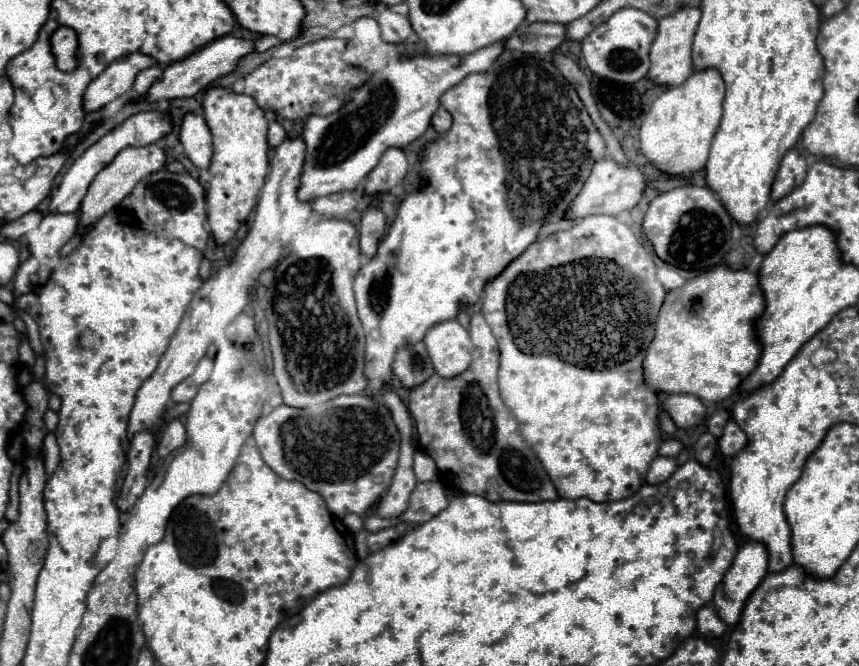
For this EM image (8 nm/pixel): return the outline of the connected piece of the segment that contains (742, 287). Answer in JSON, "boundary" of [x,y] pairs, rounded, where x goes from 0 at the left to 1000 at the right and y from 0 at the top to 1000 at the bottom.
{"boundary":[[[847,398],[815,410],[789,434],[789,449],[787,434],[775,443],[773,461],[766,473],[761,512],[757,515],[750,539],[752,575],[773,590],[803,590],[817,602],[843,602],[882,548],[887,518],[880,503],[880,485],[887,473],[889,443],[885,434],[882,410],[871,404],[850,404]]]}

